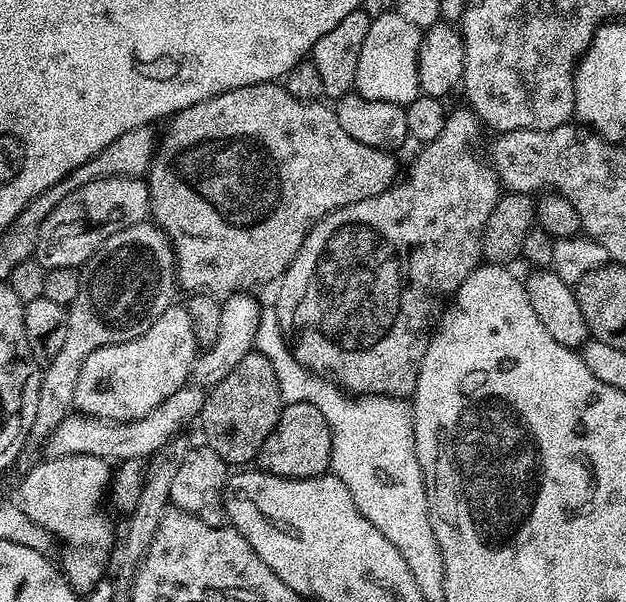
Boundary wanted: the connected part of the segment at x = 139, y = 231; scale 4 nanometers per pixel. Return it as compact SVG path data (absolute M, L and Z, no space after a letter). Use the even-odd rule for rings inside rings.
M148 220L135 223L131 227L123 227L115 231L89 256L83 268L80 270L81 282L79 283L79 295L68 305L67 312L67 339L63 339L63 347L59 347L59 353L49 358L43 369L41 385L37 388L39 403L35 407L33 425L29 428L28 436L41 441L45 436L52 434L61 424L65 416L74 408L75 383L79 379L81 363L87 359L99 347L118 345L124 341L135 339L163 315L169 306L174 304L173 289L175 290L175 258L173 247L163 230Z

